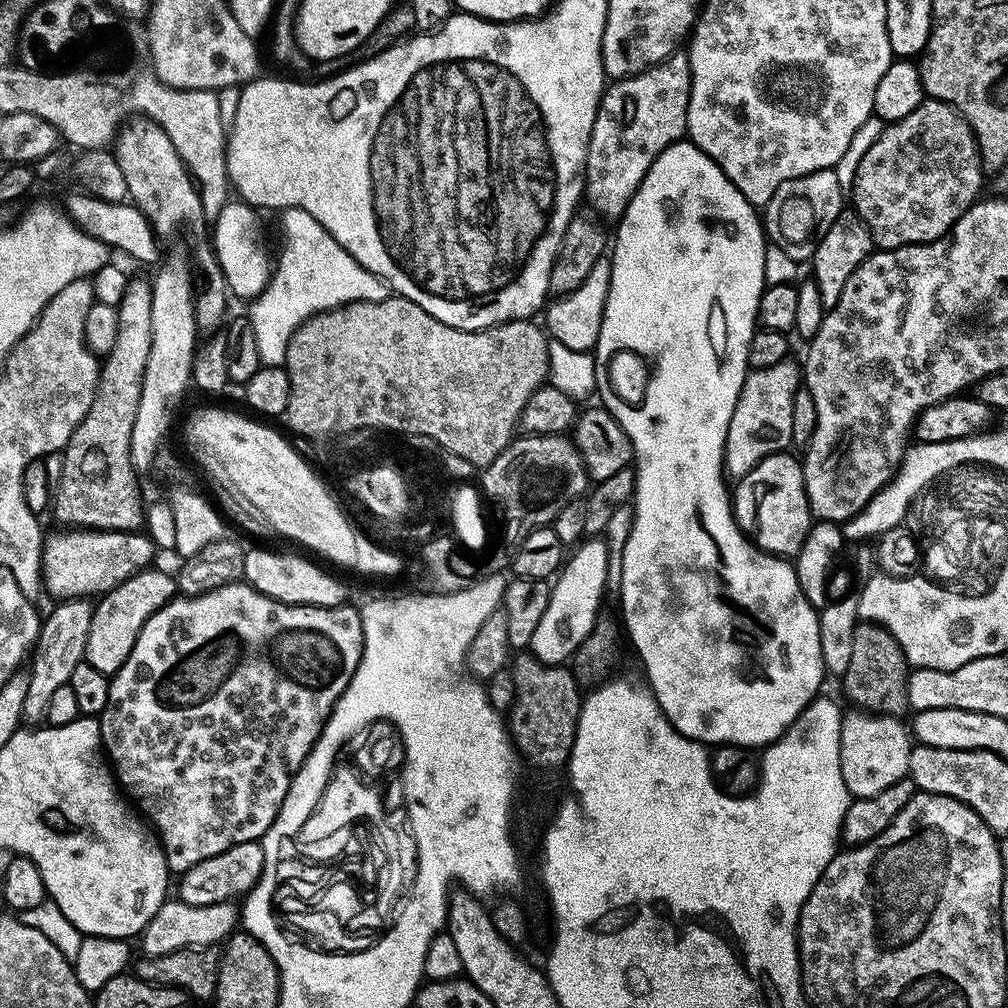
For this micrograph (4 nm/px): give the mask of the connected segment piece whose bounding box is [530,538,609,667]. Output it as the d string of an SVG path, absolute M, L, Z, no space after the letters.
M600 538L585 541L561 569L551 594L550 606L531 639L530 652L544 665L563 667L579 652L596 628L600 619L600 606L607 595L609 550L607 543Z

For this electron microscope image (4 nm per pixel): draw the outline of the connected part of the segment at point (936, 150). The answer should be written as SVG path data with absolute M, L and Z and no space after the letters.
M925 99L922 106L918 106L918 110L914 110L914 114L910 114L910 118L902 118L902 122L897 124L889 124L885 127L878 142L874 143L870 152L866 154L866 158L862 159L862 164L858 168L856 181L853 184L853 190L850 193L850 204L860 220L867 226L872 235L873 245L879 251L893 252L899 248L906 246L918 246L919 244L932 244L936 240L942 239L951 232L952 228L958 223L972 207L981 199L980 191L984 188L984 176L986 177L986 169L980 158L980 147L976 141L976 135L972 133L972 128L965 122L963 116L951 108L949 104L943 104L937 100Z

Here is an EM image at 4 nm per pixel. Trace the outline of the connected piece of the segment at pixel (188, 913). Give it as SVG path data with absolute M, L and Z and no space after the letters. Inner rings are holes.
M168 900L148 924L142 934L144 954L149 957L162 957L166 954L197 948L214 948L225 943L233 935L240 924L240 910L235 903L228 901L212 907L194 907L181 900ZM217 944L217 945L216 945Z

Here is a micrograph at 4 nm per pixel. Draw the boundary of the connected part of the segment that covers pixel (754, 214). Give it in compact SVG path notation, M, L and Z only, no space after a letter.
M681 142L679 144L671 144L667 150L656 160L651 168L650 174L642 182L640 189L636 191L635 198L630 202L630 206L624 211L623 220L619 221L618 228L620 233L614 236L614 252L616 248L616 256L611 257L612 261L612 285L610 286L610 294L608 295L608 305L606 306L606 314L602 322L602 334L598 338L594 349L596 358L596 386L598 396L603 407L608 409L608 412L622 426L622 430L626 430L626 434L632 443L632 455L634 457L634 471L636 476L636 492L634 497L633 530L629 536L629 541L626 542L625 558L622 562L622 586L618 593L618 599L624 603L624 624L626 636L632 639L632 644L636 647L636 652L640 655L640 660L644 663L644 672L648 675L646 681L647 687L650 689L656 701L659 702L660 708L664 711L664 716L681 732L688 740L697 740L705 746L731 746L734 748L747 748L749 750L767 749L769 746L776 743L777 740L784 739L784 735L796 725L796 721L800 719L807 708L812 704L813 700L821 695L820 687L826 681L826 673L824 670L824 659L822 658L822 634L820 633L820 612L812 605L804 594L802 594L802 586L798 582L798 574L795 567L787 559L779 556L772 556L768 552L763 552L762 549L756 547L755 543L740 529L740 524L736 520L734 511L734 500L730 495L730 488L724 485L726 481L726 469L724 466L724 451L726 450L726 438L730 434L730 422L734 418L734 410L738 406L738 398L742 394L742 386L748 381L748 359L750 358L750 342L754 338L754 334L758 331L758 321L760 319L760 299L764 297L764 289L766 287L766 256L767 250L770 247L769 241L762 238L765 235L762 216L759 211L748 201L746 197L738 190L738 186L734 186L734 182L730 182L730 178L723 172L707 156L701 148L696 147L691 142Z

